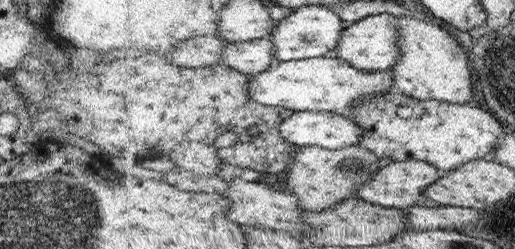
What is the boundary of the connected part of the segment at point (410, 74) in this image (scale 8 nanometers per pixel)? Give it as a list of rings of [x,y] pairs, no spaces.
[[[397,16],[399,33],[402,36],[402,57],[391,66],[391,75],[395,75],[395,85],[393,90],[407,94],[419,101],[439,100],[447,103],[467,104],[471,99],[471,71],[469,71],[468,57],[465,57],[463,49],[458,44],[458,40],[447,32],[447,29],[439,24],[422,21],[411,16]]]

